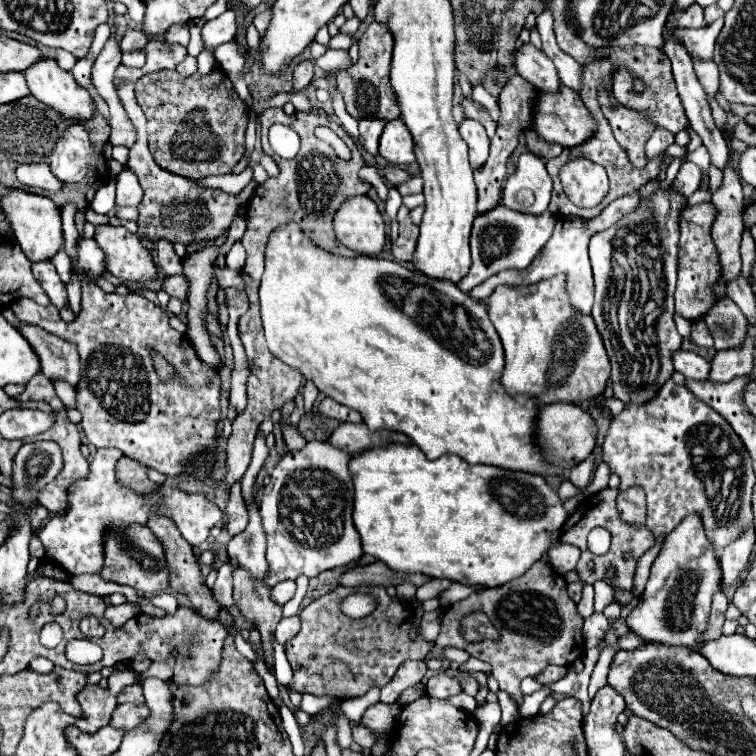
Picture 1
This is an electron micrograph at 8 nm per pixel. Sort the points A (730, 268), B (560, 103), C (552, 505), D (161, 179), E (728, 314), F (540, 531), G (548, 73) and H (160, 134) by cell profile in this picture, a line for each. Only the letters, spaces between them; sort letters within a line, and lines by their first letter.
A
B
C F
D
E
G
H

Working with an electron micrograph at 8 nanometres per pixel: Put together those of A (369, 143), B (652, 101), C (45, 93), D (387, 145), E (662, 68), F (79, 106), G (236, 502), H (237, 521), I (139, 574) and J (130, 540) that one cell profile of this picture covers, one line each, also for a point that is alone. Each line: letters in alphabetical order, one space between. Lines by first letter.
A
B E
C F
D
G H
I J

